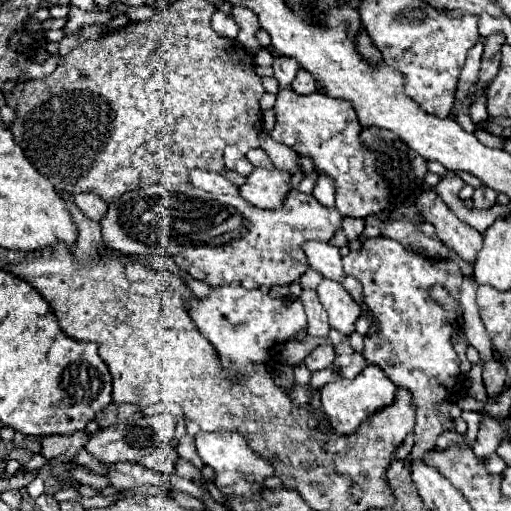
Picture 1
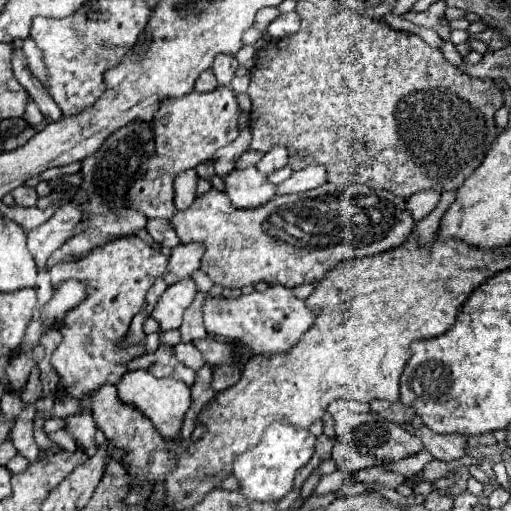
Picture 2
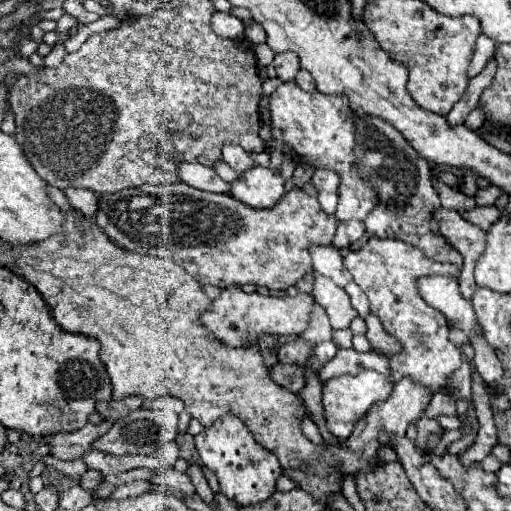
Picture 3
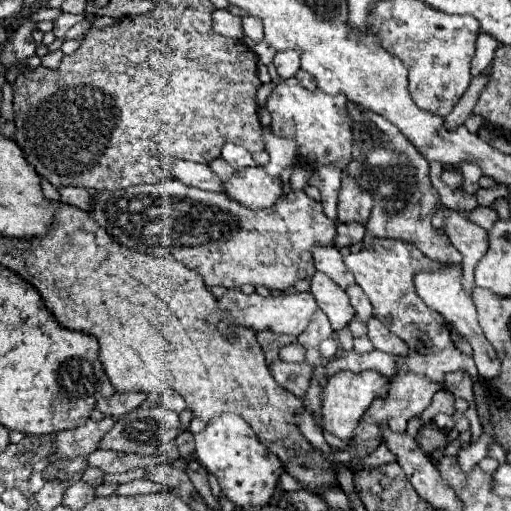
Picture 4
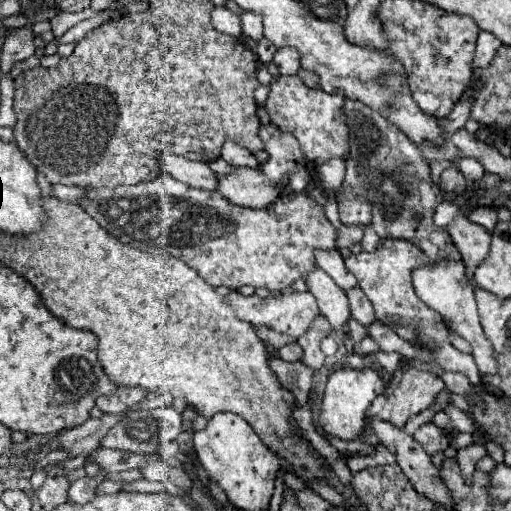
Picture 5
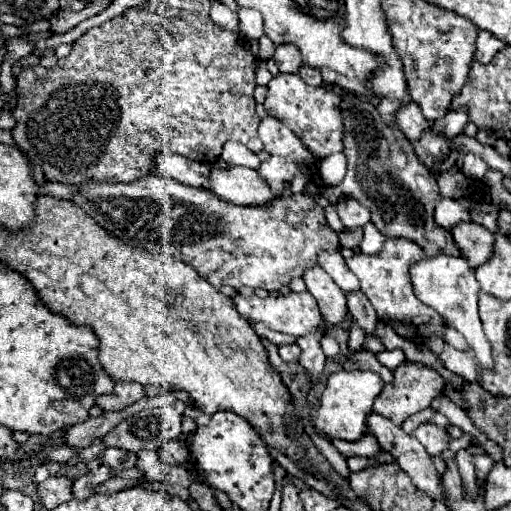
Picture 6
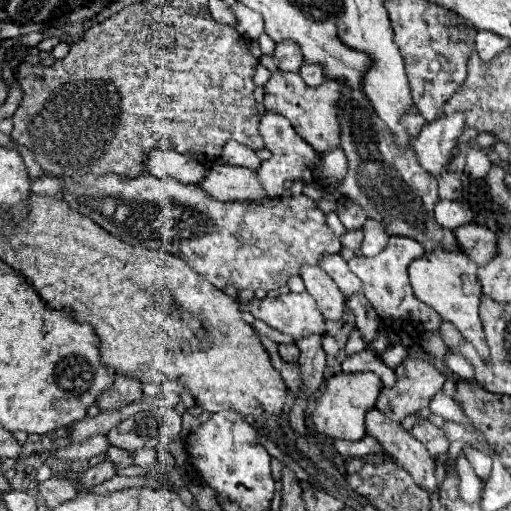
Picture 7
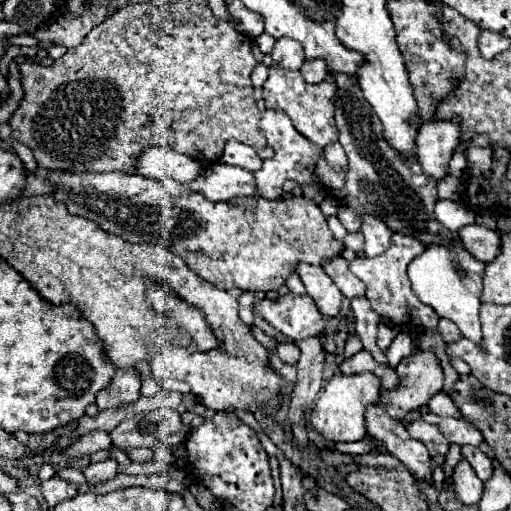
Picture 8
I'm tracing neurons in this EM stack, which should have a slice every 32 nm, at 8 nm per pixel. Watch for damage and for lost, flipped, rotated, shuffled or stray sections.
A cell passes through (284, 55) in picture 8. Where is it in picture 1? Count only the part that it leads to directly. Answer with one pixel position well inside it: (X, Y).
(285, 69)

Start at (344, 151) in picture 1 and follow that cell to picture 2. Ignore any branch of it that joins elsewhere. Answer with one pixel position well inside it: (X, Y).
(188, 130)

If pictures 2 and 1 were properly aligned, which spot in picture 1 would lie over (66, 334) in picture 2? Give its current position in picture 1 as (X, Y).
(444, 334)

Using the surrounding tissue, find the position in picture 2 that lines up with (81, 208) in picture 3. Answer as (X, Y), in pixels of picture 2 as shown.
(429, 208)

